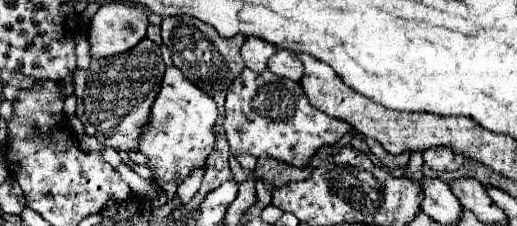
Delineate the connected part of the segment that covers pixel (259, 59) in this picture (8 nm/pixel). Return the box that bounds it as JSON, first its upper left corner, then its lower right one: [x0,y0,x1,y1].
[240,36,278,72]

